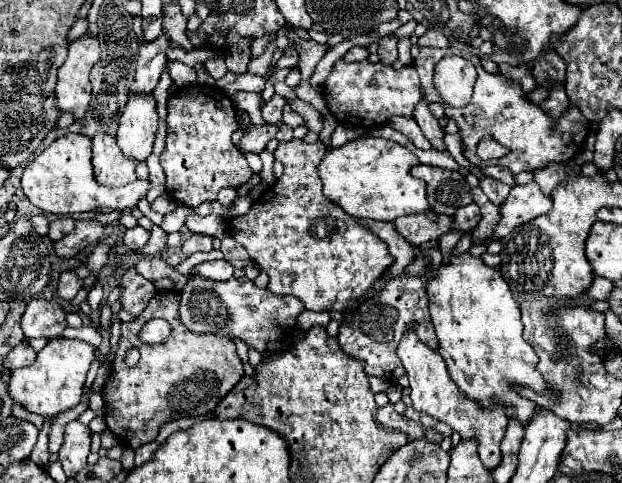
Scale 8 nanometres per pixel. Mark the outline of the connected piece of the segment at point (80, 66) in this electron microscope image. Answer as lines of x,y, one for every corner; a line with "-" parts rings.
85,35
69,43
69,55
57,73
55,87
55,107
61,113
73,113
79,121
91,101
91,83
89,71
99,59
99,41
91,35

